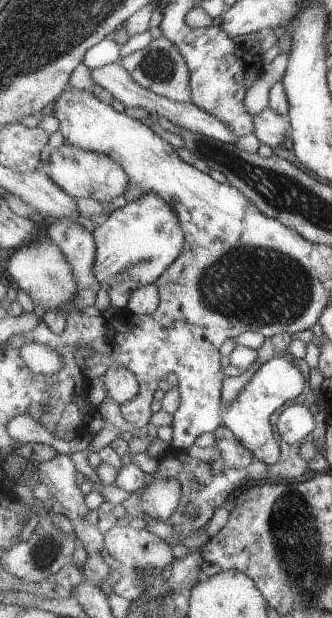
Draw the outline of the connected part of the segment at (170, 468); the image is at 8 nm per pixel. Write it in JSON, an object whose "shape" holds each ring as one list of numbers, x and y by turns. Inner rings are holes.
{"shape":[[296,400,285,403,272,415,274,435,276,435,276,439,278,439,278,443,280,443,282,462,279,464,269,466,267,463,260,461,248,447,244,447,244,445,236,439,236,436,230,431,230,428,224,425,214,433,215,443,220,452,220,457,213,462,208,462,207,464,200,463,200,461,189,459,185,454,179,453,171,448,164,456,158,457,157,460,160,461,158,471,146,473,147,487,150,487,150,485,152,485,154,481,158,481,158,479,168,479,168,477,172,477,181,483,183,496,181,499,181,507,176,510,176,513,168,523,160,520,157,520,156,523,150,521,148,529,158,535,160,539,164,539,168,545,180,545,180,535,182,535,182,533,190,533,190,531,198,531,198,529,206,527,208,521,212,519,214,511,216,511,218,507,223,507,225,501,229,501,232,498,232,493,238,491,240,487,244,487,248,481,272,479,272,477,294,478,304,475,308,468,307,463,300,457,298,445,293,446,284,442,276,429,278,417,280,417,291,404,296,403,298,403],[193,507,198,511,198,517,188,517,188,513,190,513,190,509]]}

